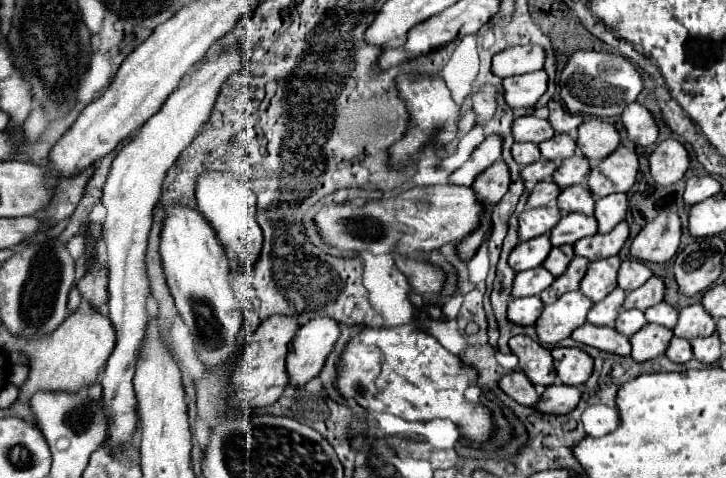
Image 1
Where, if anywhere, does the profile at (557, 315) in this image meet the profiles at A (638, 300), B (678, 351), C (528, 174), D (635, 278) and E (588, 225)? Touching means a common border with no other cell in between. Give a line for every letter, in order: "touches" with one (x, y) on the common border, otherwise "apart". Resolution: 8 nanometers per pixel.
A: apart
B: apart
C: apart
D: apart
E: apart

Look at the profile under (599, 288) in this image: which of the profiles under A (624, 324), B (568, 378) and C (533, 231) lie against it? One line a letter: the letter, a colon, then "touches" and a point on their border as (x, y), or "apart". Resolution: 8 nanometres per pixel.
A: apart
B: apart
C: apart

